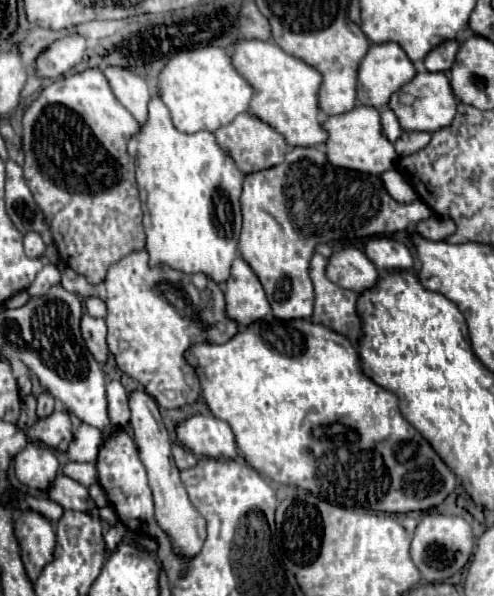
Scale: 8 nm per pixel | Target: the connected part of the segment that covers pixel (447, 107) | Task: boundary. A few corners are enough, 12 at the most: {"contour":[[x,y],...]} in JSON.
{"contour":[[417,73],[389,99],[403,131],[451,125],[445,73]]}

